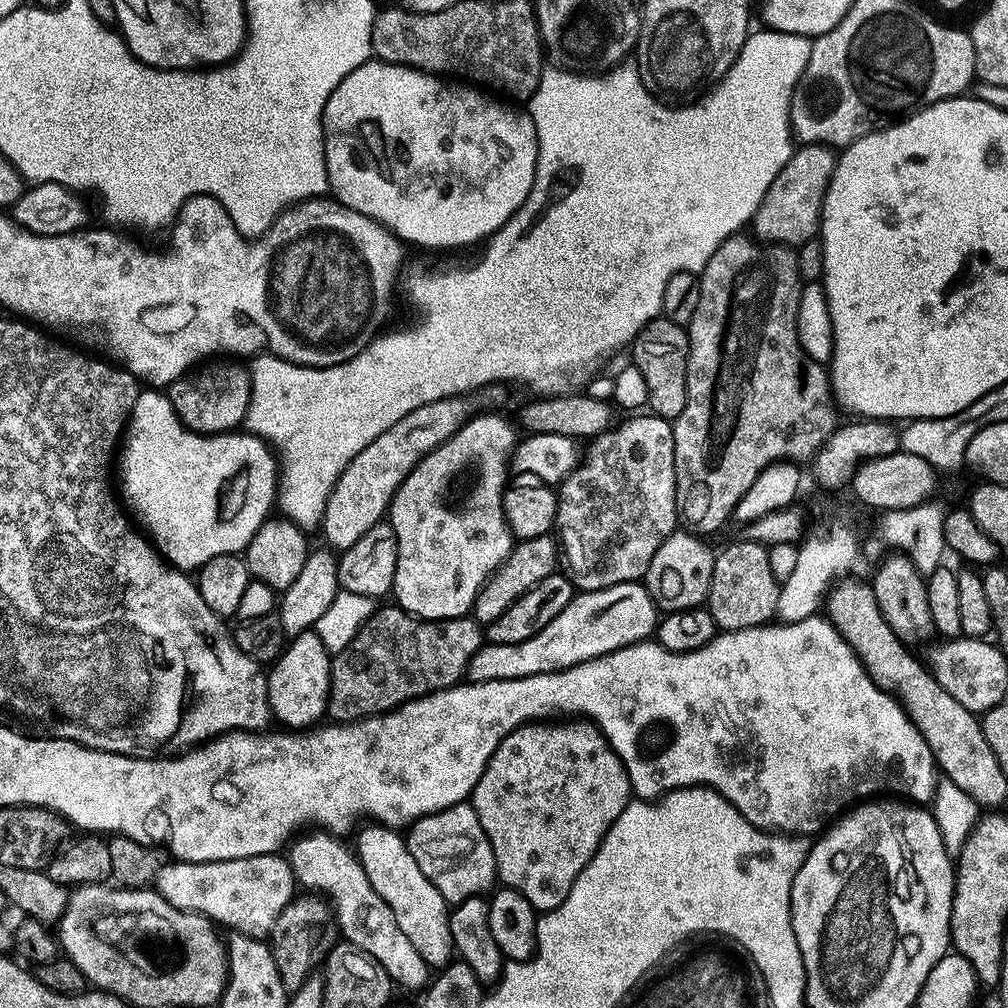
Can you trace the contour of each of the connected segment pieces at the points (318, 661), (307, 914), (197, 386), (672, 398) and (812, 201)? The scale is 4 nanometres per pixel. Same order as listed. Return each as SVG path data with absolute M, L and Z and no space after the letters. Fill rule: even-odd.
M311 630L293 639L285 647L283 656L280 657L278 663L271 669L268 676L268 701L272 707L273 717L277 721L281 720L288 727L285 729L288 730L311 729L323 721L320 719L325 719L328 710L328 695L330 694L330 686L332 685L332 656L318 632Z
M300 898L291 904L276 923L270 937L270 947L274 954L274 962L278 966L278 974L284 985L288 987L289 993L292 994L302 990L302 986L306 986L306 982L313 979L315 972L312 971L316 967L317 969L321 967L322 958L327 957L330 951L329 945L333 943L333 909L323 899L308 899L312 900Z
M212 362L171 385L172 405L189 432L199 436L222 436L235 433L239 429L236 427L247 421L252 401L252 374L240 364L243 363Z
M661 318L652 320L637 334L631 345L631 363L646 378L648 408L651 415L660 416L666 421L675 422L686 410L688 401L688 359L690 342L685 325Z
M803 145L797 149L756 212L752 223L753 235L761 243L791 248L801 248L806 242L817 239L823 220L825 196L837 159L837 155L824 145Z

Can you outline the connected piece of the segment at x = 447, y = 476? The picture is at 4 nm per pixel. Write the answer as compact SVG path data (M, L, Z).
M477 414L465 424L454 438L447 440L441 448L434 450L421 462L418 467L406 478L406 482L398 490L398 494L392 499L390 509L390 523L394 534L398 538L398 570L396 571L396 587L394 589L395 603L419 620L462 620L475 609L476 599L480 591L488 585L488 579L498 571L510 558L514 549L514 537L512 527L508 525L508 519L504 513L504 494L509 487L508 472L513 456L516 454L518 439L516 440L517 425L507 420L504 414Z

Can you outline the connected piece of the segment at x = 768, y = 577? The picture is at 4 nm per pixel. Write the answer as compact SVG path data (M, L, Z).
M741 539L716 557L714 582L710 586L707 610L721 633L741 632L771 625L777 619L781 584L774 578L770 554L763 544Z

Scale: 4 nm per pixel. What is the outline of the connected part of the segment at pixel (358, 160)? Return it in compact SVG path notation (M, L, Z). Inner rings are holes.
M369 62L358 70L354 70L354 74L350 74L350 78L346 78L342 86L334 90L324 111L324 153L326 154L328 187L331 195L350 210L371 220L377 220L383 228L394 233L405 245L417 244L420 248L433 248L436 252L448 252L451 248L468 248L471 244L481 243L480 245L483 245L491 241L492 237L502 230L502 226L506 226L506 222L510 222L510 218L514 218L514 214L522 210L522 206L530 198L530 190L534 190L536 181L538 150L540 149L538 130L527 111L511 112L507 108L509 107L507 103L491 95L481 94L468 86L451 88L448 84L451 83L445 82L439 76L433 76L430 72L419 72L397 64Z

